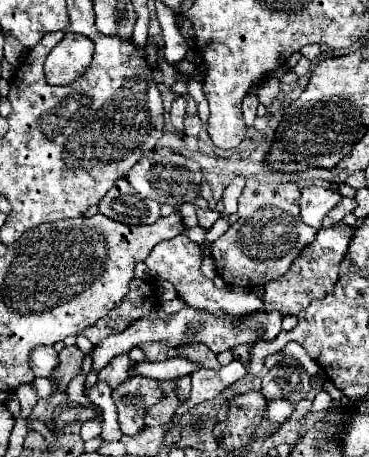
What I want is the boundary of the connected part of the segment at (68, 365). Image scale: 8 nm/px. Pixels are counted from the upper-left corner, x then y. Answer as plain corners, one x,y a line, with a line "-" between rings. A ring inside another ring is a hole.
77,346
65,347
58,354
58,368
50,376
54,380
58,380
58,390
64,390
68,386
68,382
79,374
84,356
84,352
80,352
80,348

